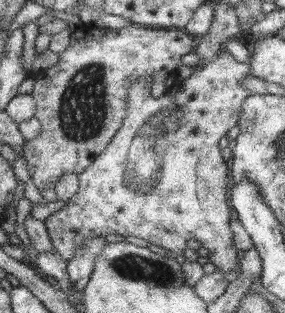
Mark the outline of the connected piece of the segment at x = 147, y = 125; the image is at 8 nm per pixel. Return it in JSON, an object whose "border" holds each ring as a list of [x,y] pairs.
{"border":[[[221,51],[211,62],[203,66],[195,67],[193,73],[187,79],[183,81],[179,80],[174,86],[167,90],[165,95],[157,98],[152,96],[152,86],[155,81],[153,77],[145,75],[145,77],[134,81],[128,91],[128,106],[121,129],[117,131],[117,135],[113,136],[113,139],[111,139],[105,151],[102,151],[101,155],[97,156],[97,159],[94,159],[93,163],[90,163],[89,167],[86,167],[85,171],[79,174],[80,188],[77,190],[77,193],[73,195],[63,208],[52,213],[44,221],[49,237],[52,239],[53,247],[60,253],[60,256],[66,260],[73,259],[76,256],[76,251],[80,249],[80,245],[82,245],[86,239],[97,237],[98,235],[106,236],[107,234],[119,233],[119,235],[125,237],[128,235],[141,237],[141,239],[145,239],[145,241],[149,243],[159,245],[159,247],[163,247],[163,249],[172,251],[171,255],[174,257],[183,254],[188,247],[187,241],[189,241],[189,239],[197,239],[197,241],[201,242],[201,246],[206,247],[209,252],[213,254],[213,260],[218,269],[225,272],[228,269],[235,268],[238,262],[238,250],[232,244],[232,232],[229,226],[229,222],[234,218],[230,197],[231,189],[236,184],[230,170],[233,158],[225,161],[221,156],[221,149],[218,143],[221,137],[227,136],[228,132],[238,123],[241,104],[245,101],[246,97],[250,96],[250,93],[244,88],[244,85],[242,85],[249,75],[253,76],[252,73],[250,73],[249,64],[235,60],[228,51]]]}

